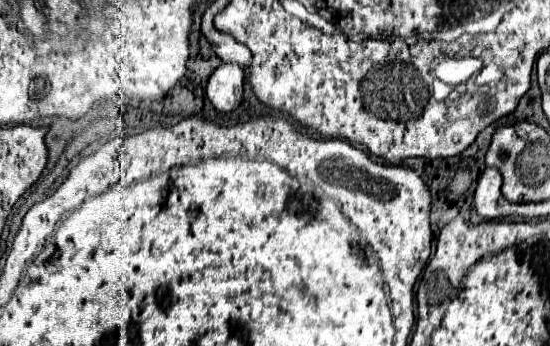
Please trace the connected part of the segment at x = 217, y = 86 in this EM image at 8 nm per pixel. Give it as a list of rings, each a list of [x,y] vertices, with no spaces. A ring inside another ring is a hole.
[[[221,64],[211,74],[207,84],[207,98],[221,114],[229,114],[239,106],[243,98],[243,80],[243,68],[231,64]]]

